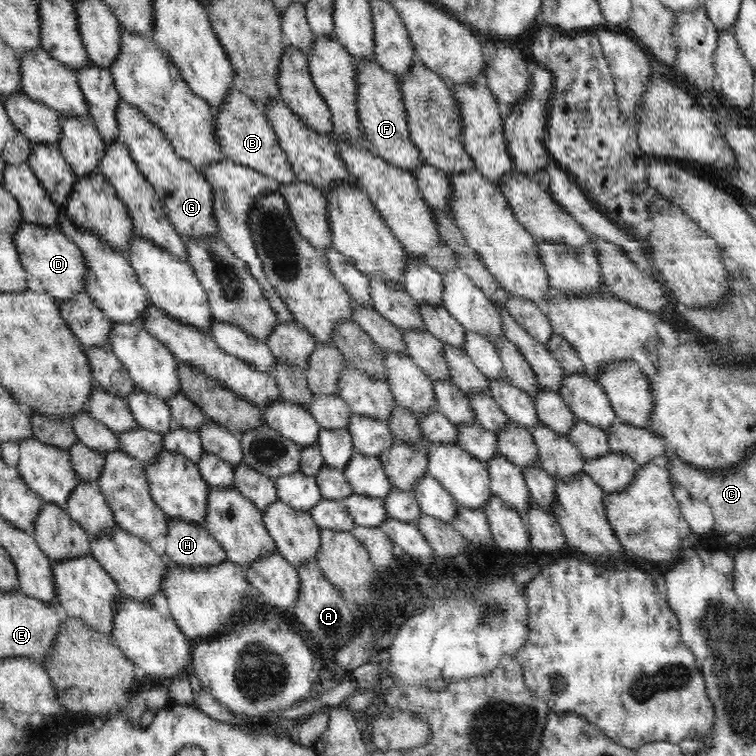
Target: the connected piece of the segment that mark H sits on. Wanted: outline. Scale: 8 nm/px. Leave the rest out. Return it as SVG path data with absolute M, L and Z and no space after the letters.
M168 517L166 540L165 554L177 566L208 568L227 559L225 550L210 531L194 522Z

